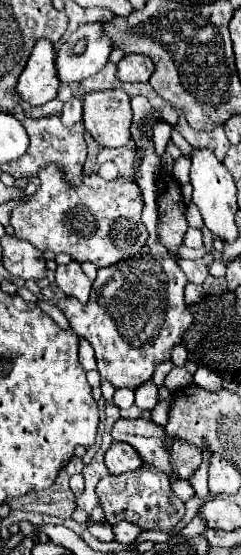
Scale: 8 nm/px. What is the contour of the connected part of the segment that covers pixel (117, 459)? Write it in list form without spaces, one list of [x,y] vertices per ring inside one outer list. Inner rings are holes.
[[[112,443],[106,451],[106,467],[112,475],[120,475],[126,471],[136,471],[142,467],[142,457],[138,457],[136,449],[130,449],[126,443]]]

